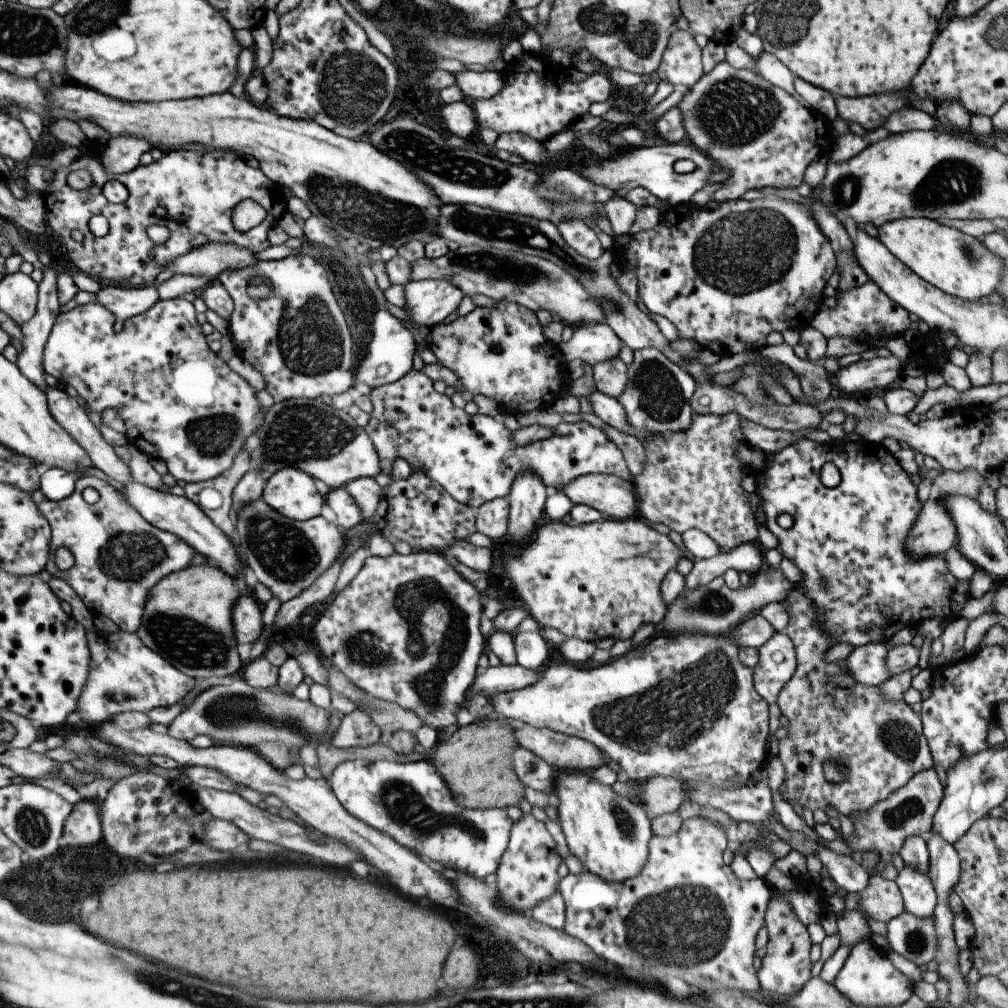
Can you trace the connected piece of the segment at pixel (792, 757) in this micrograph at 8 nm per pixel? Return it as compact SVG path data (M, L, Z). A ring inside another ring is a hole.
M796 585L786 597L786 610L789 621L786 634L796 646L797 664L792 680L784 686L778 696L778 708L788 718L788 736L778 740L777 757L786 771L786 778L779 787L780 796L790 804L800 804L808 810L836 810L852 820L858 820L878 802L886 800L890 794L902 788L917 772L932 768L934 760L924 733L922 720L906 701L886 700L880 690L873 686L858 684L846 668L846 662L840 659L834 662L826 660L826 652L832 647L832 640L824 636L824 630L818 622L818 608L812 604L804 588ZM824 762L846 764L844 782L832 784L824 780Z

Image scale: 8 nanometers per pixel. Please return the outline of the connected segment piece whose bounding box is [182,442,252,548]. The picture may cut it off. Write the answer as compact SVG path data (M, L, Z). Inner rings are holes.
M244 442L244 448L240 448L230 470L206 482L182 484L184 496L194 502L226 534L226 538L230 538L234 548L238 548L239 543L232 514L232 490L251 469L251 454Z

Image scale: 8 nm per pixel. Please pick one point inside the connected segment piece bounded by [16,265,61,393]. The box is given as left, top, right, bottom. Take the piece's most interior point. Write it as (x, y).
(36, 331)

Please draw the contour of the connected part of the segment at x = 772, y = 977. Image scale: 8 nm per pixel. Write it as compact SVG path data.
M774 891L771 894L768 906L772 914L765 918L769 940L767 952L761 959L762 966L757 972L759 986L761 990L792 996L792 994L800 992L806 982L811 979L812 972L810 970L813 964L810 962L810 948L813 942L807 928L800 922L800 918L796 918L788 900L784 896L780 896L780 891Z

